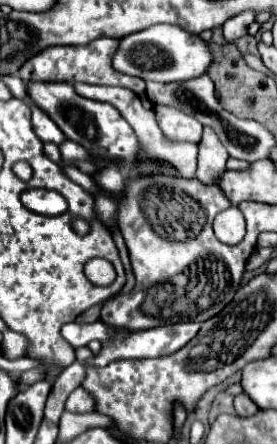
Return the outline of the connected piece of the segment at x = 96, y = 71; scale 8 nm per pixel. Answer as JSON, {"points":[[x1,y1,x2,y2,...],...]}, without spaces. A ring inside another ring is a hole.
{"points":[[95,39,89,45,83,47,69,47,69,45,53,45,51,49,43,49,39,51,35,57,29,59,29,63,25,63,19,70,21,79,28,83,29,81,43,82,61,82,69,81,69,83,93,83,93,85,119,85,119,87,127,87,131,91,135,91,137,95,145,93,145,81,139,77,129,77,123,75,119,71,113,69,111,65,111,53,115,53,115,45,119,45,119,39]]}

